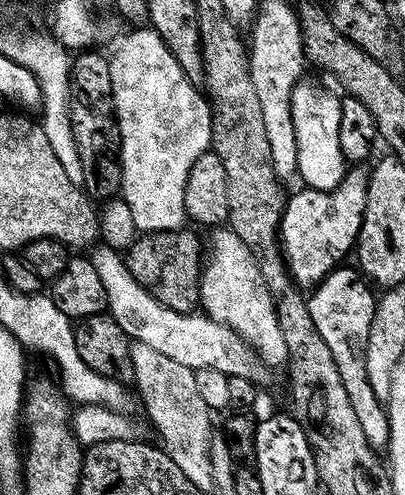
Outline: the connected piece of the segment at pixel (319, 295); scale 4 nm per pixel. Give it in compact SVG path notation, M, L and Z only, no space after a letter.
M346 267L336 268L315 285L307 301L307 309L313 318L313 326L317 326L317 334L325 338L325 346L329 346L333 362L337 362L341 382L345 385L349 403L361 422L361 431L365 434L368 446L374 450L383 450L386 449L389 438L387 409L384 401L377 398L373 385L369 382L369 374L365 370L365 350L369 342L369 326L373 326L377 296L376 293L371 293L372 285L358 267Z

